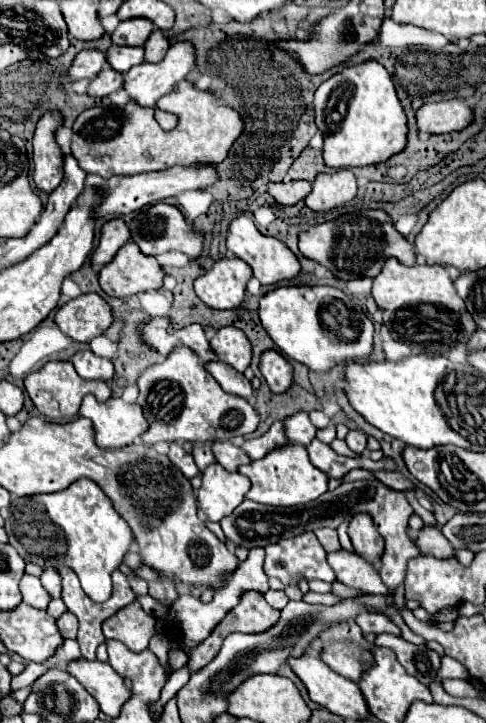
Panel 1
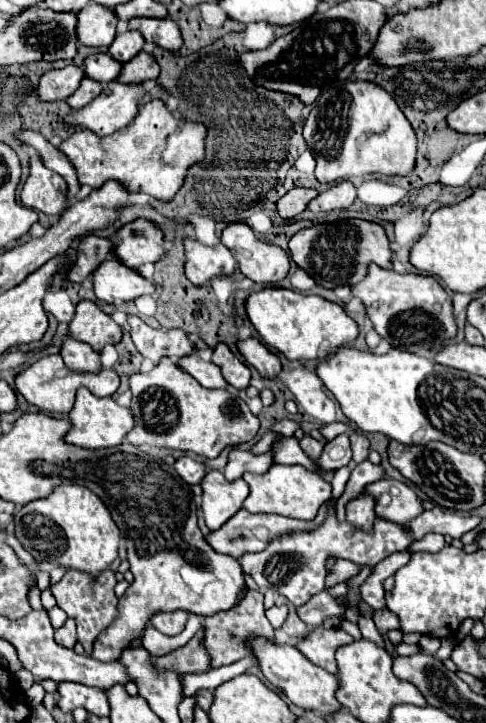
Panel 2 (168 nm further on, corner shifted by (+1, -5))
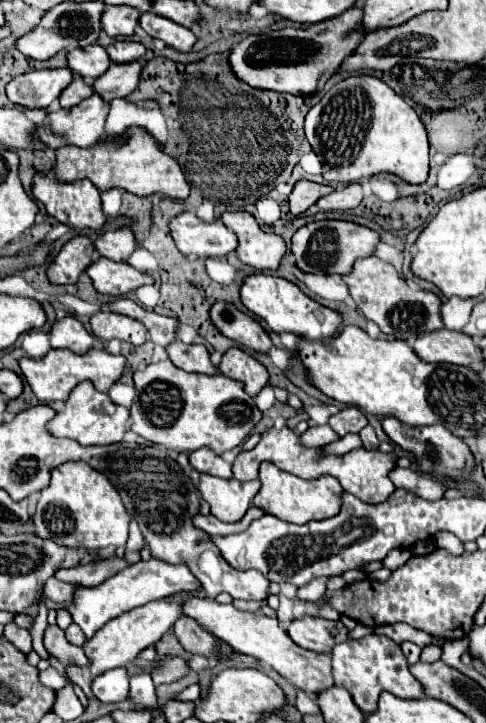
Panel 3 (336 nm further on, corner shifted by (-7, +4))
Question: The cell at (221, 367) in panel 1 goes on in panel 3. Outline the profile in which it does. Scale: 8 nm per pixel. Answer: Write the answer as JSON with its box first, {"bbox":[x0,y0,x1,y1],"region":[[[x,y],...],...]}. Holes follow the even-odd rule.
{"bbox":[166,342,218,374],"region":[[[172,342],[166,346],[170,360],[178,366],[184,368],[186,372],[200,372],[200,374],[218,374],[218,368],[212,364],[210,354],[206,346],[196,346],[196,344],[184,344],[184,342]]]}

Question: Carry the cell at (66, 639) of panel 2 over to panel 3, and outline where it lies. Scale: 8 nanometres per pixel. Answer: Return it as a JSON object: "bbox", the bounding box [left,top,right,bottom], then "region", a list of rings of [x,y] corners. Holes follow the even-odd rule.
{"bbox":[66,624,86,646],"region":[[[70,624],[70,628],[66,630],[66,638],[72,642],[72,644],[76,644],[76,646],[82,646],[84,642],[86,642],[86,636],[84,636],[84,632],[80,632],[80,626],[78,624]]]}

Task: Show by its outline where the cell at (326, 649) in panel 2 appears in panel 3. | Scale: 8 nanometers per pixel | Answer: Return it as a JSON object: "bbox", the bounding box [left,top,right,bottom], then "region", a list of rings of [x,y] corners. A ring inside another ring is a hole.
{"bbox":[286,614,350,654],"region":[[[304,614],[302,618],[296,618],[286,630],[298,646],[314,652],[324,652],[324,654],[328,654],[330,648],[334,648],[336,644],[348,640],[348,634],[350,634],[350,630],[340,620],[332,622],[332,620],[316,618],[308,614]]]}

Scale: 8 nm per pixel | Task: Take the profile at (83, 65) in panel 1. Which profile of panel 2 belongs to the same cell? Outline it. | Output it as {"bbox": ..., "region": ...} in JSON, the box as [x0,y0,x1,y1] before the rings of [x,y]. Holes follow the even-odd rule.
{"bbox":[36,65,84,101],"region":[[[68,65],[60,71],[46,71],[40,77],[40,83],[36,87],[36,95],[40,101],[58,101],[66,99],[76,91],[76,85],[84,79],[84,73],[76,65]]]}

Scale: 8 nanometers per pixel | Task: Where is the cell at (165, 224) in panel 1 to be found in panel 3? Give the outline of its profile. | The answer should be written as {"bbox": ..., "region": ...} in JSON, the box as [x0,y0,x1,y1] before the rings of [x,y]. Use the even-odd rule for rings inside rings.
{"bbox":[94,226,138,262],"region":[[[122,226],[98,236],[94,246],[100,256],[106,256],[114,262],[126,262],[130,254],[138,248],[138,240],[128,226]]]}

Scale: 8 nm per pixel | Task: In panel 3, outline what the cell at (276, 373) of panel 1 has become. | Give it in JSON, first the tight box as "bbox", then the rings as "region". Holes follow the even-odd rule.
{"bbox":[210,302,272,354],"region":[[[216,302],[210,310],[212,322],[216,324],[216,328],[232,338],[234,342],[254,350],[254,352],[262,352],[268,354],[268,350],[272,348],[272,340],[268,336],[268,332],[250,316],[246,316],[244,312],[240,312],[238,308],[234,308],[234,304],[230,302]]]}

